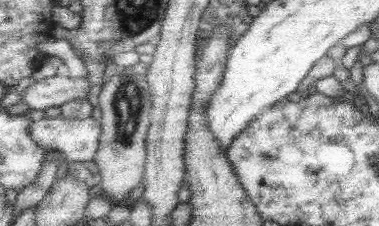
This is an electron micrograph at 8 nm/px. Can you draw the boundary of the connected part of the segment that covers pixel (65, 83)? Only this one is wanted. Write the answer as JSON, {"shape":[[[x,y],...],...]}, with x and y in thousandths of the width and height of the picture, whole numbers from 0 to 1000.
{"shape":[[[140,336],[87,363],[63,394],[58,451],[79,482],[116,491],[161,473],[195,438],[227,438],[243,376],[224,345]]]}

